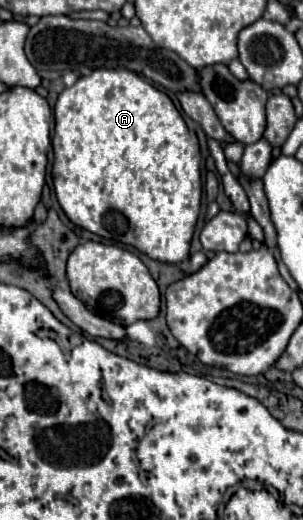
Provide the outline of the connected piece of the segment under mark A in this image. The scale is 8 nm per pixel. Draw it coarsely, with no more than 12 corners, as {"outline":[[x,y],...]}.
{"outline":[[98,68],[54,106],[56,198],[190,256],[202,156],[170,96]]}

